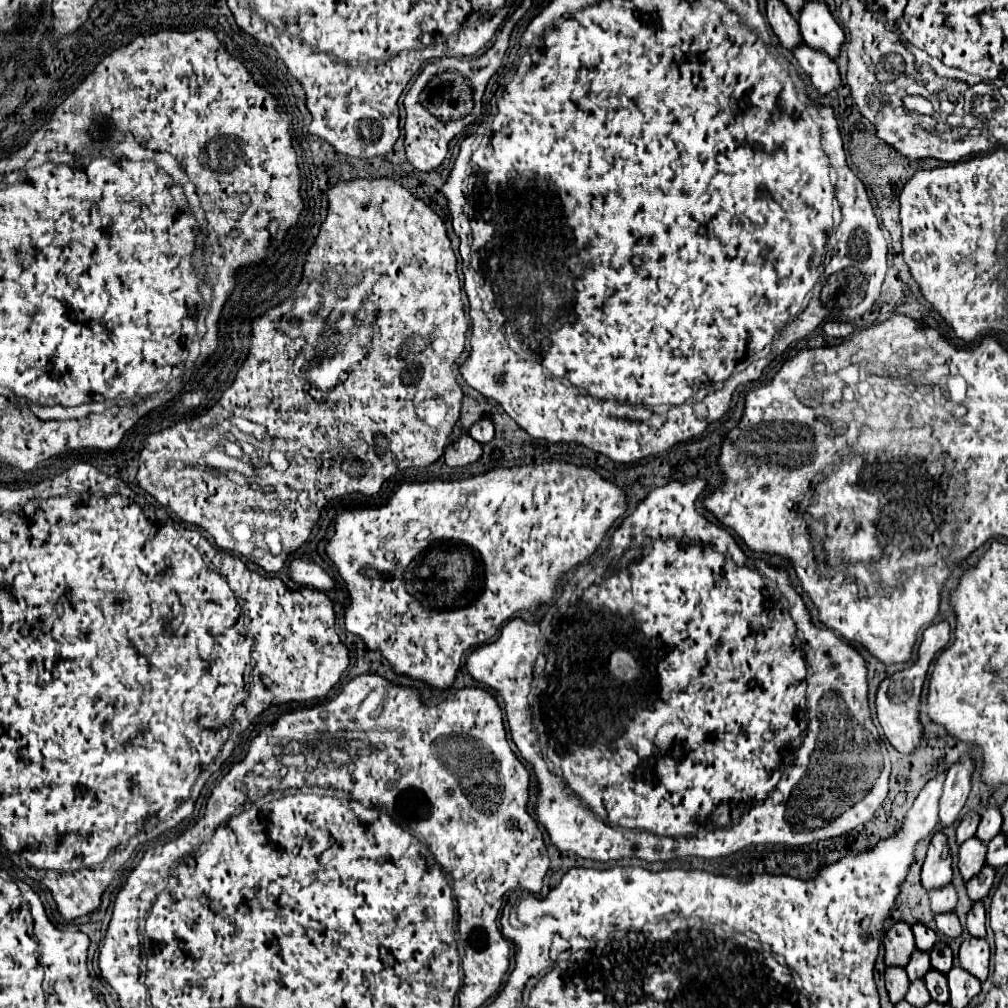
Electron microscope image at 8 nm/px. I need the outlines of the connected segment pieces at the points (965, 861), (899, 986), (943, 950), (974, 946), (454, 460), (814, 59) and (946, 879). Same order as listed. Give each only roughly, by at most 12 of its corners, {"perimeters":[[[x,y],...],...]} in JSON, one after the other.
{"perimeters":[[[971,836],[961,844],[963,880],[985,866],[987,846]],[[887,966],[885,984],[893,1004],[905,998],[909,978],[905,968]],[[945,942],[931,948],[931,964],[947,974],[953,966],[953,952]],[[967,938],[959,950],[961,966],[987,978],[989,944],[985,938]],[[469,434],[445,446],[447,466],[467,466],[481,458],[481,444]],[[801,42],[793,56],[817,92],[841,86],[837,64]],[[943,830],[929,842],[921,880],[927,890],[947,886],[953,858]]]}

